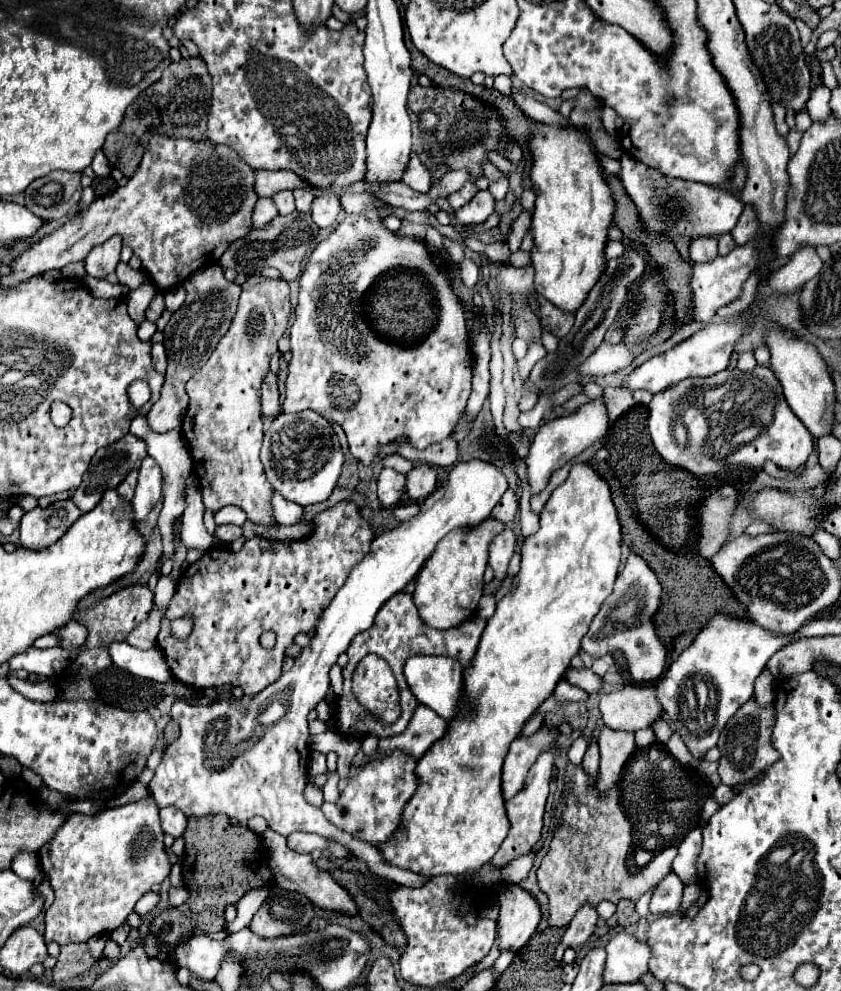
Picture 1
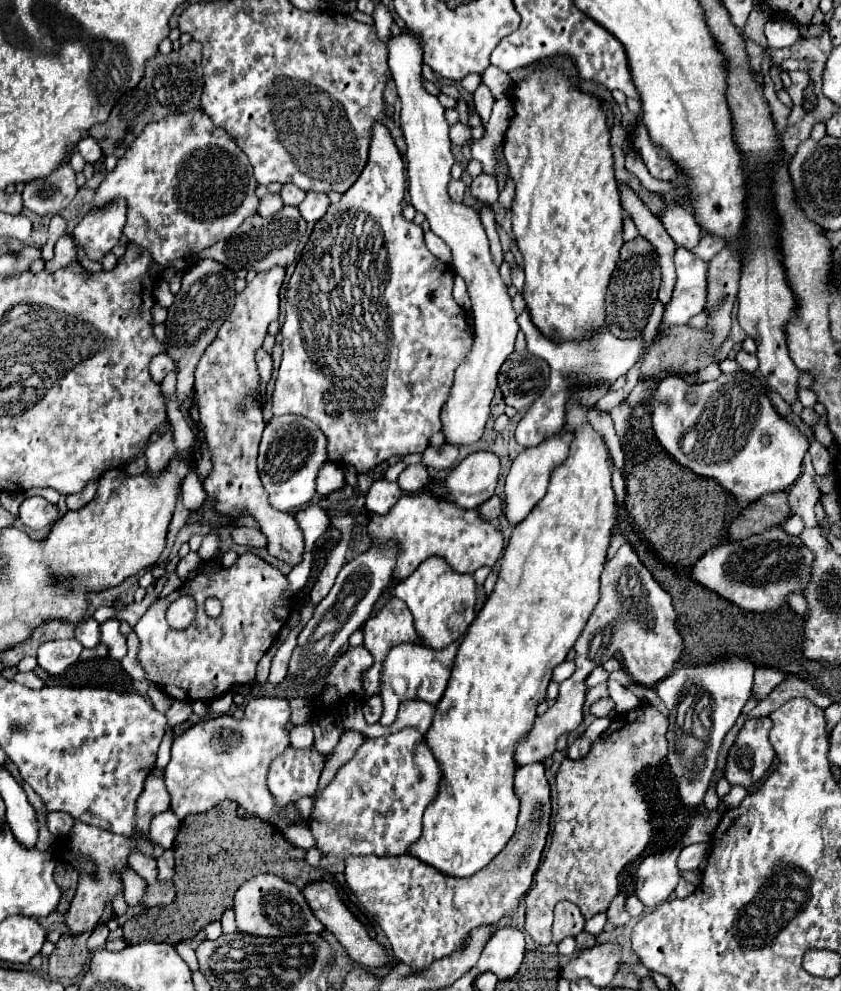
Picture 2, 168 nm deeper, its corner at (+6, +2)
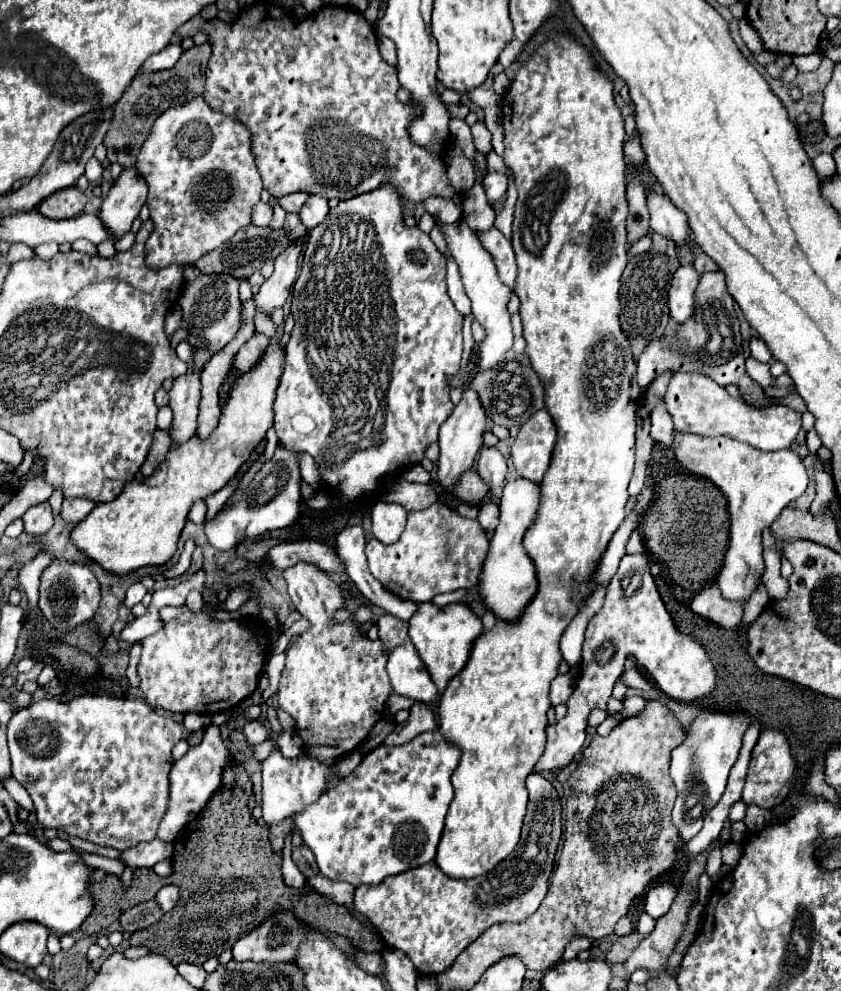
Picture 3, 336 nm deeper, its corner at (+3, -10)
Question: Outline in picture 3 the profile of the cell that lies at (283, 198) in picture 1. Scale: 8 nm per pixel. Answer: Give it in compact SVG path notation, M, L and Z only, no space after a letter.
M258 203L252 213L252 223L266 227L270 225L270 221L272 221L272 207L268 203Z

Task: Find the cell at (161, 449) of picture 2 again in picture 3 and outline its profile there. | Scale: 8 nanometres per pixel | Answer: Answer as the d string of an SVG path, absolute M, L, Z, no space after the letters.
M188 371L178 377L170 389L170 409L174 411L174 421L170 425L172 449L180 447L196 433L198 401L200 401L200 371Z

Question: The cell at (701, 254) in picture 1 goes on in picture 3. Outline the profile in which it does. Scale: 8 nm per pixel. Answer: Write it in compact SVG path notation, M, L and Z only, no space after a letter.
M660 193L648 195L648 211L650 211L650 229L660 233L662 237L672 239L674 243L686 243L690 237L690 227L686 215Z

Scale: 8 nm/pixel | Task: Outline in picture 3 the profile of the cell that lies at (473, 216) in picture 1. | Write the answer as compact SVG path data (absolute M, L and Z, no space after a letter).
M488 173L484 177L482 185L484 185L484 191L486 191L488 201L494 205L506 193L506 185L508 183L506 183L506 175L502 175L502 173Z

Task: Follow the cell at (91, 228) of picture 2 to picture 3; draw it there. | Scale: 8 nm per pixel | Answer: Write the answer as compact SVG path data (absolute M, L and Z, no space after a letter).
M124 169L120 179L114 181L98 213L100 221L110 233L112 243L120 241L130 231L132 221L146 203L146 195L148 187L144 181L140 181L140 177L136 177L136 169Z

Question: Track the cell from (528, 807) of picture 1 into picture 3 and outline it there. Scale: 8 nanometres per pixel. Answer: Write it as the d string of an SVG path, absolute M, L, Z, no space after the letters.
M538 773L526 779L530 793L522 837L508 861L502 861L484 877L456 881L444 877L436 865L428 863L400 875L386 877L380 885L358 885L354 909L366 917L384 941L404 951L422 975L438 975L490 925L526 921L542 903L548 891L548 877L554 865L556 847L562 835L562 807L556 789Z

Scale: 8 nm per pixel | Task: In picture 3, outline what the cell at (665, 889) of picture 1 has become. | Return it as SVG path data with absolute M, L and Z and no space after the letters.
M660 881L660 883L654 883L650 885L646 897L644 897L644 909L650 917L654 919L660 919L662 915L668 913L674 897L676 897L678 889L674 883L670 881Z

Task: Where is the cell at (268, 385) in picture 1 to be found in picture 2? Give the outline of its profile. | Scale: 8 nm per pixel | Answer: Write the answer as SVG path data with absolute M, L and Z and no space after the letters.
M261 347L255 353L255 361L257 361L257 369L259 369L261 379L263 381L269 381L271 379L271 371L273 371L273 367L271 367L271 355Z

